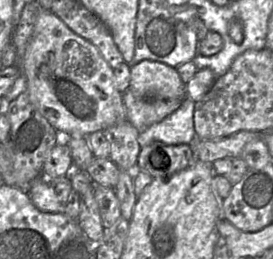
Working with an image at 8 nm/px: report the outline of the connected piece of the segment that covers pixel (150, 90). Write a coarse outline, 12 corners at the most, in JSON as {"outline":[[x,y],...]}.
{"outline":[[143,60],[130,69],[138,98],[186,96],[176,68]]}

